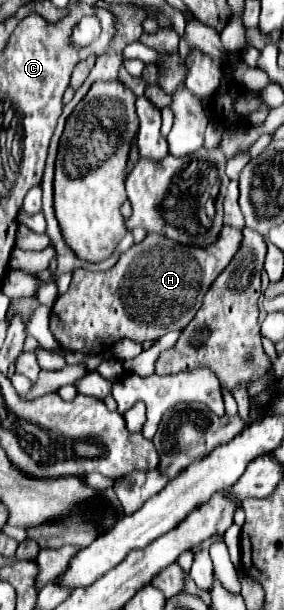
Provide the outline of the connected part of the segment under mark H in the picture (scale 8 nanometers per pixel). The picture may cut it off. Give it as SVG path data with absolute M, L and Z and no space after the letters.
M224 227L218 241L208 249L190 249L180 243L174 243L158 233L148 233L142 243L132 245L126 253L120 255L118 263L108 271L88 271L76 269L70 289L60 295L52 307L50 329L66 351L80 351L84 355L100 355L118 339L132 339L132 341L152 341L156 337L166 335L168 331L182 331L196 311L202 305L202 299L214 279L228 267L236 251L242 243L242 229Z

